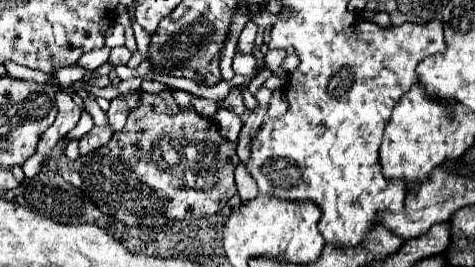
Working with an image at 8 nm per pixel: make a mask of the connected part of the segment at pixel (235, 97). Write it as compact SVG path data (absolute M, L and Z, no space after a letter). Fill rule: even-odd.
M236 86L231 88L228 96L223 100L223 107L229 109L239 117L246 112L247 109L243 103L241 92L237 90Z

